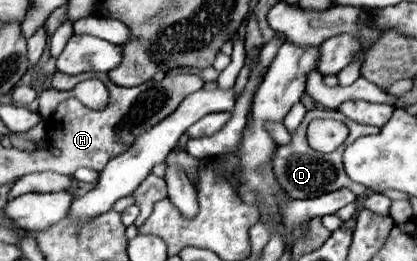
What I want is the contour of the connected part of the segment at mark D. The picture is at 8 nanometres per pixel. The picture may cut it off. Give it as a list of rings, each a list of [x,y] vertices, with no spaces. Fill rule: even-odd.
[[[316,108],[316,110],[310,110],[310,112],[306,112],[306,116],[304,116],[302,124],[298,126],[298,130],[292,134],[292,142],[290,142],[288,146],[278,146],[278,150],[276,150],[274,158],[272,158],[274,174],[276,174],[280,186],[286,190],[286,194],[288,194],[290,198],[316,198],[316,196],[322,196],[322,194],[326,194],[326,192],[332,192],[332,190],[338,190],[338,188],[344,188],[344,186],[350,188],[356,196],[362,198],[362,196],[366,194],[366,188],[360,186],[358,182],[352,182],[352,180],[348,178],[348,174],[344,172],[342,154],[344,154],[346,146],[350,146],[356,138],[366,136],[366,134],[378,134],[378,132],[380,132],[380,130],[378,130],[376,126],[364,126],[364,124],[352,122],[352,120],[348,120],[344,114],[340,114],[338,110],[318,110],[318,108]],[[314,118],[334,118],[334,120],[342,120],[342,122],[348,126],[350,134],[348,134],[346,142],[344,142],[336,152],[332,152],[332,154],[320,154],[320,152],[310,150],[310,144],[308,144],[308,140],[306,140],[306,128],[308,128],[310,120],[314,120]]]

